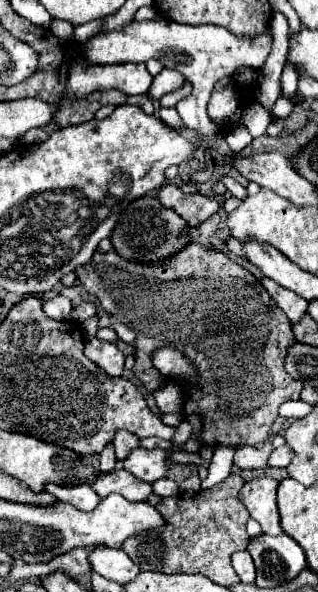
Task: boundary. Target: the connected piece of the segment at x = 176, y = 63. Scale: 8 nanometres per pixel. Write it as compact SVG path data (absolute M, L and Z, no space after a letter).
M151 19L151 21L133 21L127 27L121 27L117 31L105 33L105 35L95 35L91 37L85 45L83 51L91 63L145 63L147 59L155 57L159 59L167 69L179 71L191 85L193 91L189 97L181 99L175 109L179 111L181 119L189 129L193 129L199 135L199 145L203 147L203 157L205 163L213 163L211 151L219 147L223 141L223 133L211 123L207 117L207 101L211 95L213 85L217 79L225 75L233 75L237 67L249 65L249 67L259 70L265 63L272 47L272 36L268 30L265 34L251 39L249 37L235 37L231 35L225 27L217 25L179 25L167 19Z

